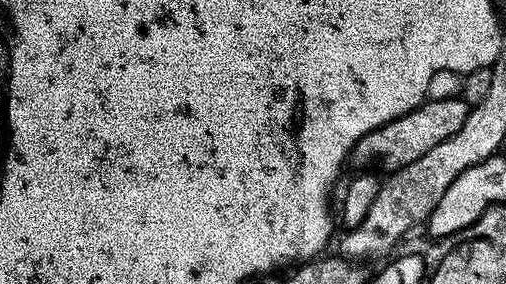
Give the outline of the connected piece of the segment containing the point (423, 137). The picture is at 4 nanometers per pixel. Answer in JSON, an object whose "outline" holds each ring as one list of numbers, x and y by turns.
{"outline":[[457,95,424,100,408,114,359,138,348,155,348,166,355,168,353,169,355,171,363,171,370,166,369,161,379,159,386,168,385,171,390,173,399,170,405,164,412,164,413,161,429,153,435,145,439,145,457,133,465,125,470,108,470,104]]}

